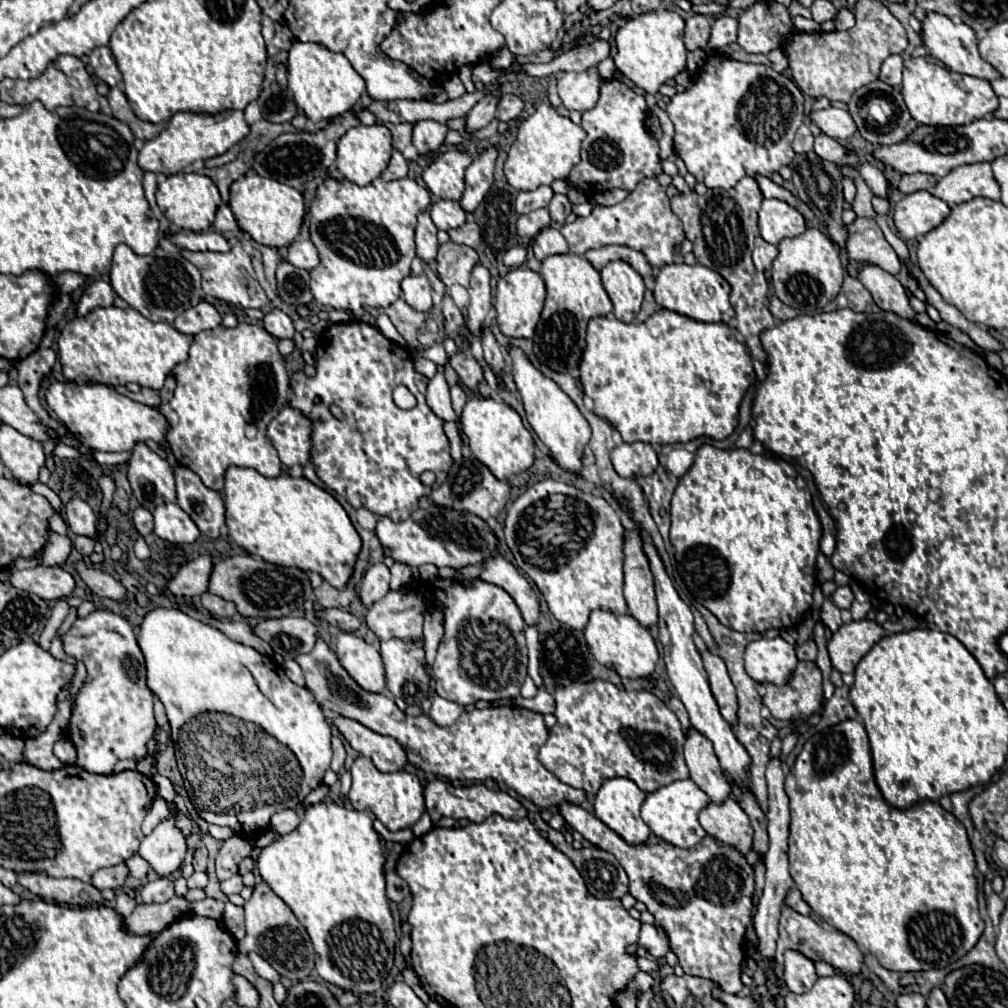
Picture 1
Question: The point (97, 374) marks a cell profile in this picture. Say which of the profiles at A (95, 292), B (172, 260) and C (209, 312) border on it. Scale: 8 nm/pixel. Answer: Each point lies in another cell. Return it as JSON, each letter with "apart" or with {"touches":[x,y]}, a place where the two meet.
{"A":{"touches":[94,308]},"B":{"touches":[148,318]},"C":{"touches":[180,332]}}

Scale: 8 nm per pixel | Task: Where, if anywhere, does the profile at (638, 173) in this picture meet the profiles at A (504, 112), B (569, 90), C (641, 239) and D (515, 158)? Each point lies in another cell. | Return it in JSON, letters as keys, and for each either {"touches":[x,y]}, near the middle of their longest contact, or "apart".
{"A":"apart","B":{"touches":[596,101]},"C":{"touches":[640,181]},"D":{"touches":[579,150]}}

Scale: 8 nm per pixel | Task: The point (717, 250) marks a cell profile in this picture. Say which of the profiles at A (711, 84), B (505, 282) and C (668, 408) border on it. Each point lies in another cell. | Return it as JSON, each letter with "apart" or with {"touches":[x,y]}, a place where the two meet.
{"A":{"touches":[733,186]},"B":"apart","C":{"touches":[746,347]}}

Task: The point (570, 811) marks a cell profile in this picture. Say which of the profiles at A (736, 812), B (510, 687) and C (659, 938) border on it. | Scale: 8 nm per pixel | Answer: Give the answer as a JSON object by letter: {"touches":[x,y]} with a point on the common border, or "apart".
{"A":{"touches":[726,845]},"B":"apart","C":{"touches":[665,933]}}

